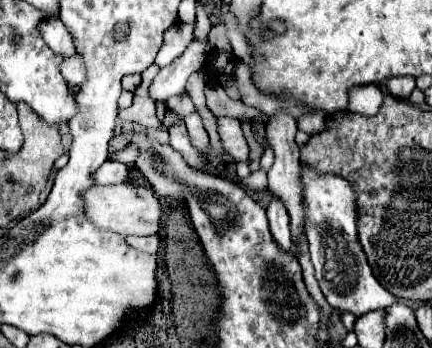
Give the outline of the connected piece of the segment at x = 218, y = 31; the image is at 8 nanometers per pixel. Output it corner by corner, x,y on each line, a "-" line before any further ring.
221,23
215,25
215,27
209,31
209,43
211,43
213,49
217,47
220,51
231,49
230,41
227,39
227,35
225,35
225,27
223,27

